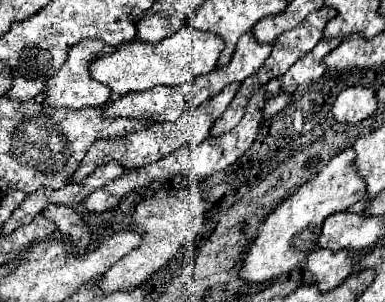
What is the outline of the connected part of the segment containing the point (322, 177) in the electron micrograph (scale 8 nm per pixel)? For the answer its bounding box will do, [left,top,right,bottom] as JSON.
[240,149,368,283]

